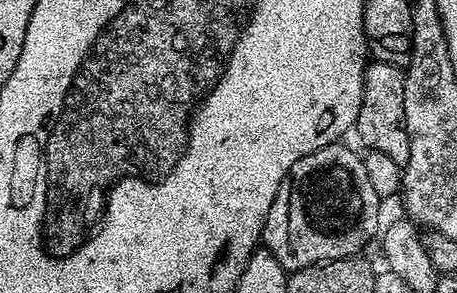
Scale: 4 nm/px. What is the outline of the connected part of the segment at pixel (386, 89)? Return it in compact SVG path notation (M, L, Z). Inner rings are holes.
M373 60L369 64L368 70L364 73L362 107L358 111L354 126L354 133L357 133L365 141L365 146L368 149L382 151L382 155L394 159L394 163L398 163L401 167L410 159L410 139L407 131L404 130L404 75L405 70L398 65L382 63L378 60Z

